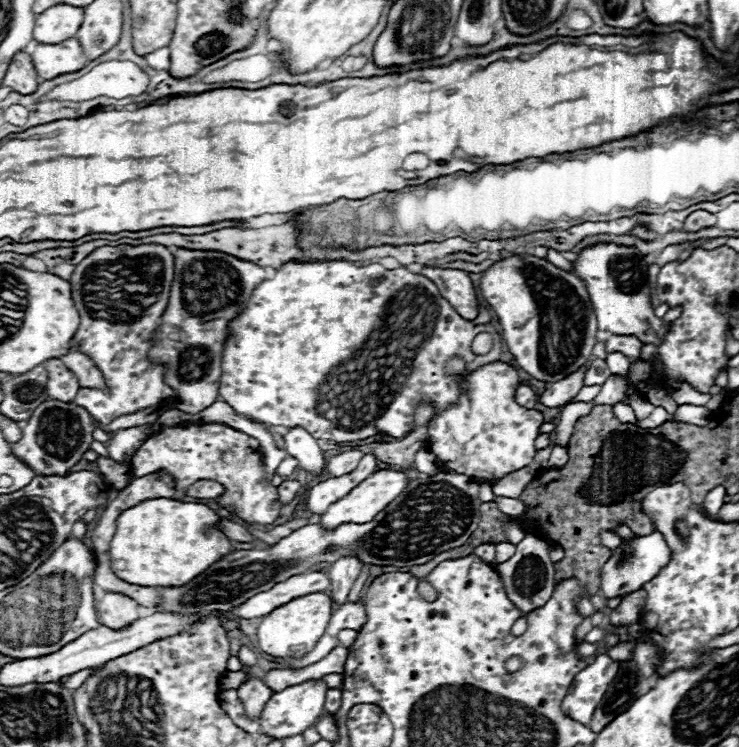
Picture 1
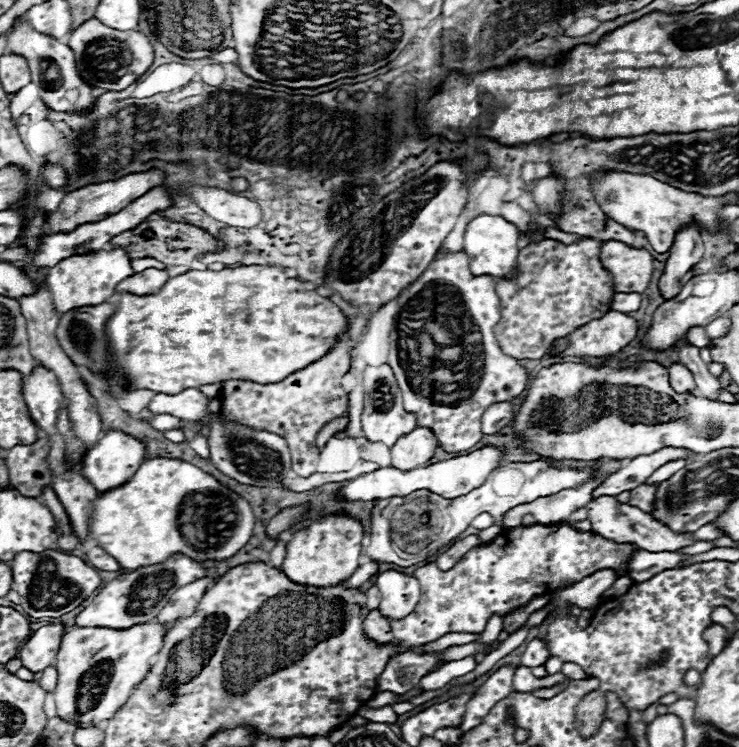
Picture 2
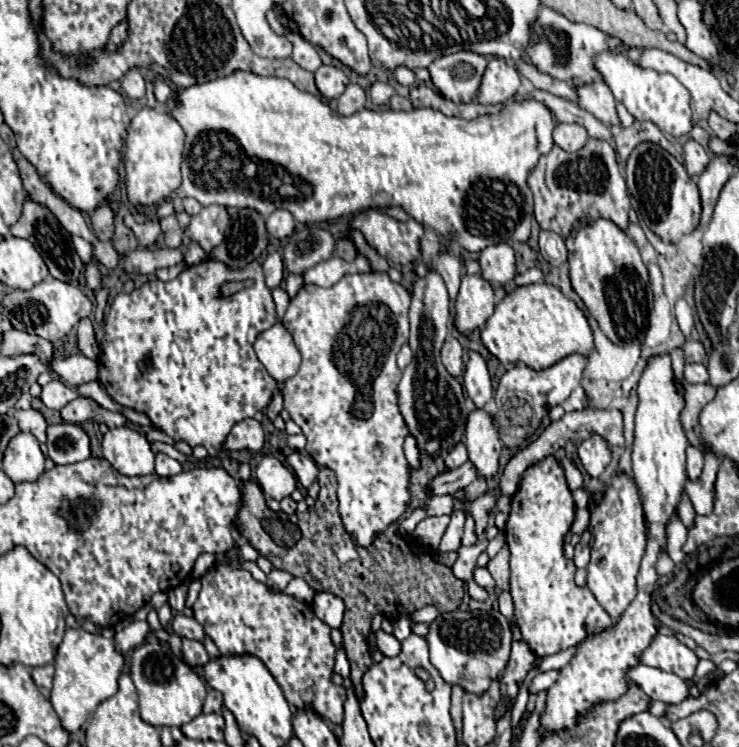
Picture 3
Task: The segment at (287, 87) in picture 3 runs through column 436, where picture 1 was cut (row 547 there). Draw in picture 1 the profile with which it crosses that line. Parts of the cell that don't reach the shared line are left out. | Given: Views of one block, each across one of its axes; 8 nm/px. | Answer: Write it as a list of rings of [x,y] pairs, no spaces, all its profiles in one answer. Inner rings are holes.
[[[150,498],[128,510],[124,510],[116,520],[116,532],[110,542],[112,570],[118,578],[138,586],[184,586],[198,574],[202,574],[210,564],[218,562],[224,554],[232,552],[230,538],[216,528],[220,516],[198,502],[178,502],[170,498]]]

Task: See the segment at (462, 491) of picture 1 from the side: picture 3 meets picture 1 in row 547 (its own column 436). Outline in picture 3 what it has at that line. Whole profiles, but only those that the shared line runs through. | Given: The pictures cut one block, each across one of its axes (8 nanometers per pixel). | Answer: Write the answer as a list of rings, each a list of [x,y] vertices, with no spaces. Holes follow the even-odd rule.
[[[436,270],[414,282],[412,306],[410,306],[410,348],[412,362],[406,366],[398,386],[398,410],[408,426],[408,434],[414,436],[418,452],[428,458],[446,456],[454,450],[466,434],[466,420],[470,406],[462,392],[460,382],[450,376],[440,360],[440,348],[448,336],[450,324],[450,298],[448,290]]]

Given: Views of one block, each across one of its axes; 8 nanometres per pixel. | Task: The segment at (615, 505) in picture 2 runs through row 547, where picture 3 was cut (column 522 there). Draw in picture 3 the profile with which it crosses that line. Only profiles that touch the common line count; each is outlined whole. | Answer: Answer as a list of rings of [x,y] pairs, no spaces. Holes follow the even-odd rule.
[[[512,640],[512,652],[510,652],[508,666],[498,678],[500,680],[500,702],[496,706],[496,716],[494,716],[496,720],[500,720],[502,712],[508,710],[508,704],[516,700],[520,686],[526,674],[532,670],[534,662],[536,662],[536,654],[532,652],[532,648],[524,640]]]

